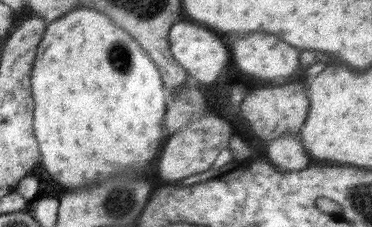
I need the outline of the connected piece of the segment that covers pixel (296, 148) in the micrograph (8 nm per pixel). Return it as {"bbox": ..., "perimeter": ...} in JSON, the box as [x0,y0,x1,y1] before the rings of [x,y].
{"bbox":[263,133,312,171],"perimeter":[[[284,133],[269,141],[267,149],[263,157],[282,171],[302,170],[312,163],[299,133]]]}

